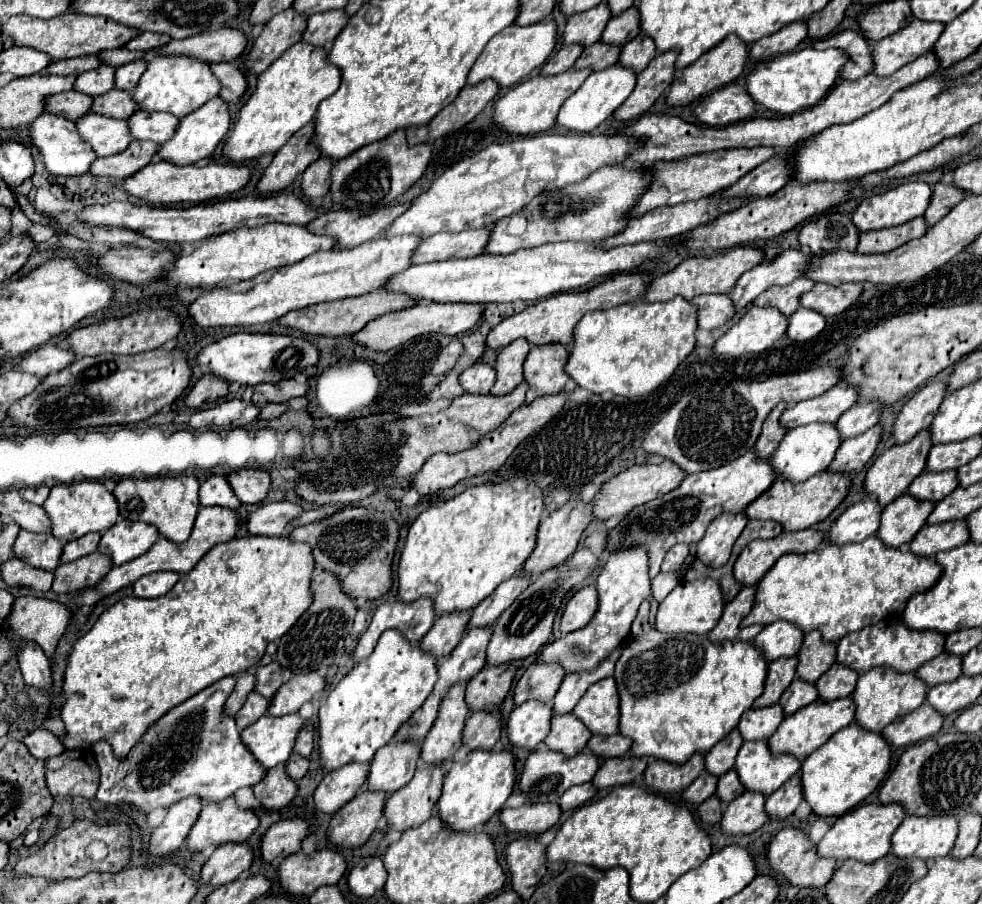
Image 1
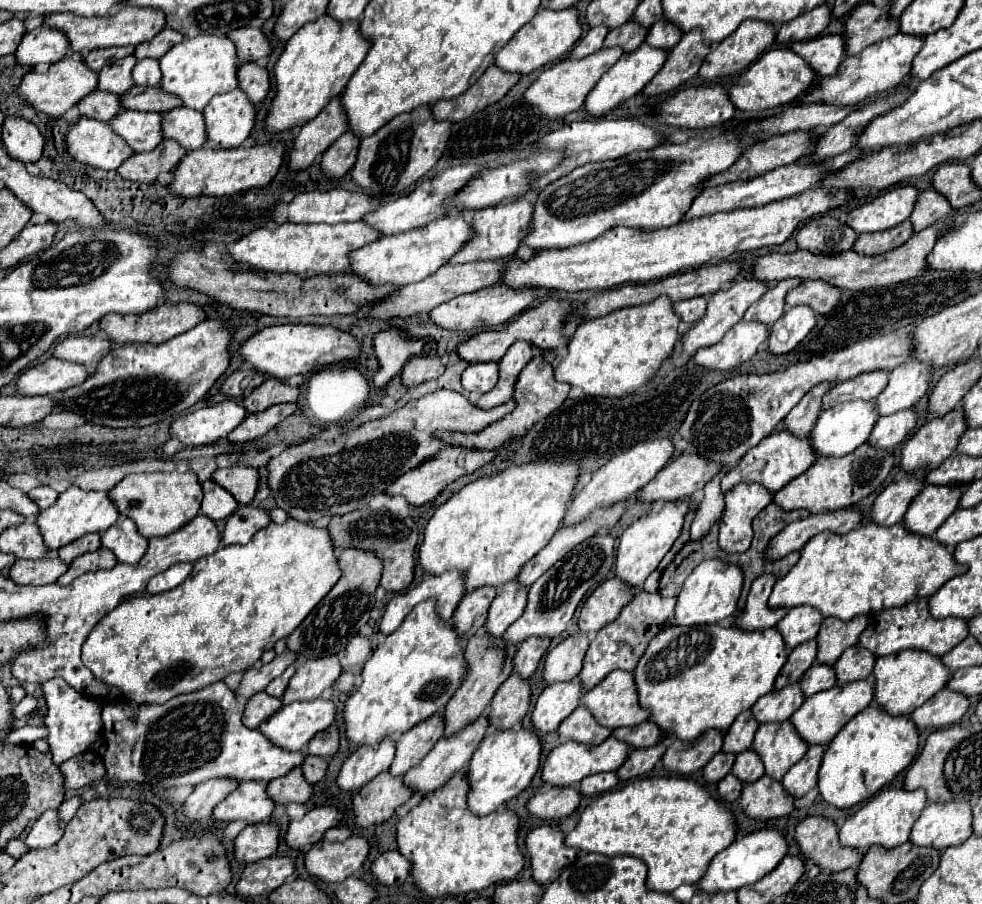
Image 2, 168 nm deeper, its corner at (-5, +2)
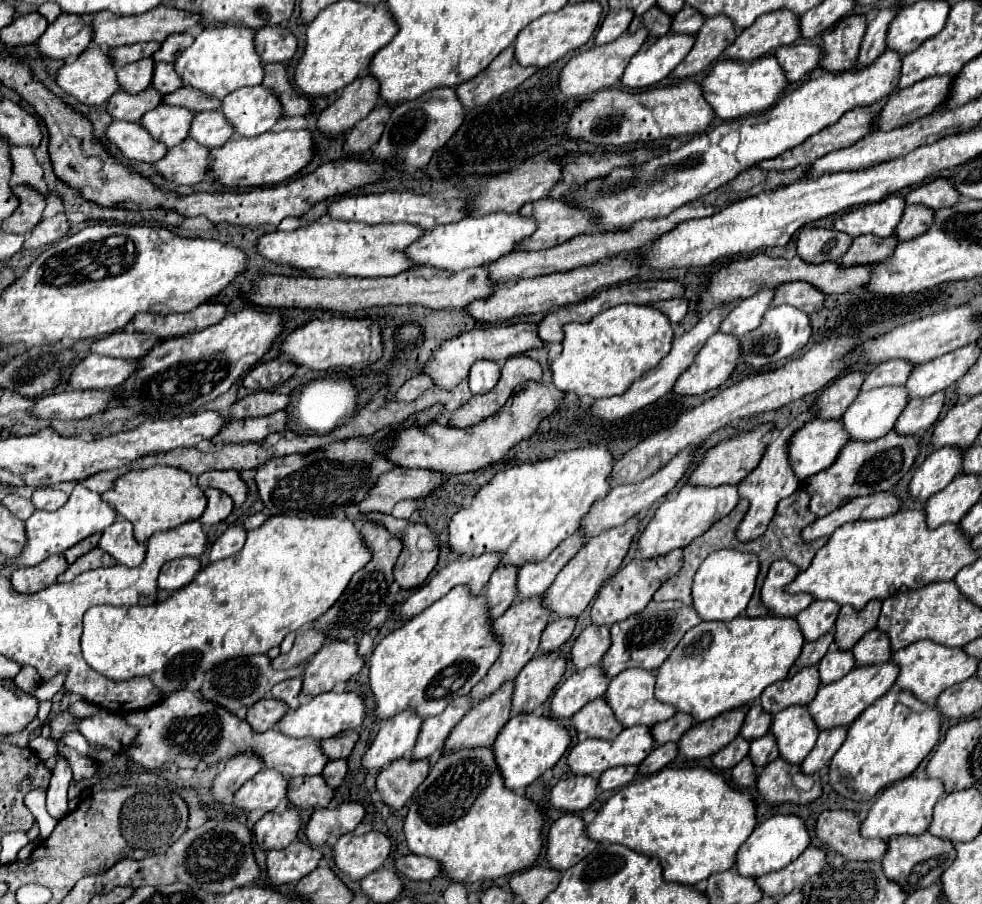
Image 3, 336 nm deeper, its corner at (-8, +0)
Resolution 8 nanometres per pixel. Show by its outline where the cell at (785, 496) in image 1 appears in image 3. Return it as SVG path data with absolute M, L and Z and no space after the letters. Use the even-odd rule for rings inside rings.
M890 431L886 437L874 439L872 443L848 443L840 451L832 467L804 481L806 491L812 495L810 509L818 517L824 517L832 513L846 497L852 499L878 491L890 491L910 471L918 453L920 453L920 441L916 437L904 437L898 431Z

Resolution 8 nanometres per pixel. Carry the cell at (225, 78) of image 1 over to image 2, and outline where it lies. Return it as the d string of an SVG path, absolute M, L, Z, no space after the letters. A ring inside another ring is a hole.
M243 63L237 71L239 77L239 89L253 101L261 103L269 93L269 73L265 67L259 67L257 63Z

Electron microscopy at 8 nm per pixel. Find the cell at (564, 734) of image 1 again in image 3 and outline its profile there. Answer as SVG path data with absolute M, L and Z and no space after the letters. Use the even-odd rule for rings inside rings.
M596 699L586 703L574 717L572 723L576 731L584 737L596 737L596 739L616 739L620 729L618 719L612 715L606 699Z

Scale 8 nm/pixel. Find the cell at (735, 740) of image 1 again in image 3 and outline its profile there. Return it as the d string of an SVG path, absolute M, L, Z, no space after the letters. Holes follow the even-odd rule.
M752 705L746 719L744 719L740 735L744 735L744 739L752 741L752 739L758 739L758 737L766 735L770 725L772 725L772 715L764 713L760 705Z

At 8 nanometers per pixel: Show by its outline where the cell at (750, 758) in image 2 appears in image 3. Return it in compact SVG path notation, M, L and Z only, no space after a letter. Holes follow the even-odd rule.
M766 733L764 737L754 739L750 743L750 757L752 757L752 763L758 769L766 767L766 763L772 763L778 757L778 747L776 747L774 735L772 733Z

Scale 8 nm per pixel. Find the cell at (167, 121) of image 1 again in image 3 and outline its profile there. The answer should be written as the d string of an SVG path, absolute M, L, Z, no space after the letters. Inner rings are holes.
M222 111L196 113L190 127L190 137L208 149L224 145L232 135L232 125L228 123L228 119L224 119Z

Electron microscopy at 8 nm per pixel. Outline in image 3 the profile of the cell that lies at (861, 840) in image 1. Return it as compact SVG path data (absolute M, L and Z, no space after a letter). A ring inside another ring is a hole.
M912 775L902 781L896 781L894 785L878 793L876 803L868 811L868 817L864 819L860 831L864 837L880 837L880 839L890 839L898 835L920 835L928 831L928 823L932 821L932 809L944 795L946 795L944 783L938 779Z

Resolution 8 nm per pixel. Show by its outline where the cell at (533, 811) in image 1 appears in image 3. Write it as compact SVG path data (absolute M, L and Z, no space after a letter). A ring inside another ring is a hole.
M568 775L550 793L550 803L568 813L580 813L596 799L598 779L592 775Z

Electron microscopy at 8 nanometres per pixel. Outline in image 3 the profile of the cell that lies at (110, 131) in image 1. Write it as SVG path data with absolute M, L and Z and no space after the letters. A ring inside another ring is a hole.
M162 103L160 107L148 111L140 123L154 139L162 141L166 147L176 147L188 137L192 119L194 111Z

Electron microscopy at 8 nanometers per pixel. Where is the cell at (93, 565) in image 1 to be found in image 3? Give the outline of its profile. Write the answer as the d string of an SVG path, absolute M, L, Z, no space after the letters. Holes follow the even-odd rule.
M100 547L88 551L86 555L82 555L80 559L76 559L60 577L58 577L58 583L68 583L72 581L74 577L78 577L80 573L88 571L88 569L98 569L98 567L110 567L110 565L116 565L116 561L106 553L102 551Z

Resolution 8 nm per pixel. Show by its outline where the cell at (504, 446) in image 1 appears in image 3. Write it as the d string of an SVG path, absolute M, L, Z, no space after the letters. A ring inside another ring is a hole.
M396 467L380 475L376 487L360 501L360 513L390 513L402 499L422 499L442 483L442 473L428 469Z

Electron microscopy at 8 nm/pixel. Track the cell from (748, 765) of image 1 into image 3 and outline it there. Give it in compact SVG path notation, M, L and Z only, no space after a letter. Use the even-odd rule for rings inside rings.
M788 707L774 715L774 723L770 727L778 741L780 757L788 763L802 763L804 757L812 751L820 729L816 729L812 715L808 715L806 707Z

